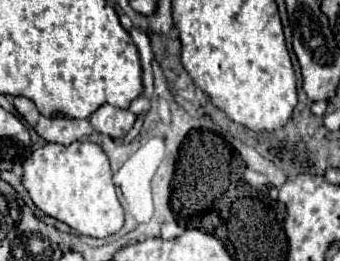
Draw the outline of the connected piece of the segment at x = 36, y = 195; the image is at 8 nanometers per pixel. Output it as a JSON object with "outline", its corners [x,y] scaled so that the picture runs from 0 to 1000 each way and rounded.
{"outline":[[[224,536],[200,559],[141,544],[88,590],[65,644],[65,705],[129,820],[194,851],[229,897],[271,912],[312,912],[359,874],[365,812],[329,697],[324,621],[288,552],[259,536]]]}

